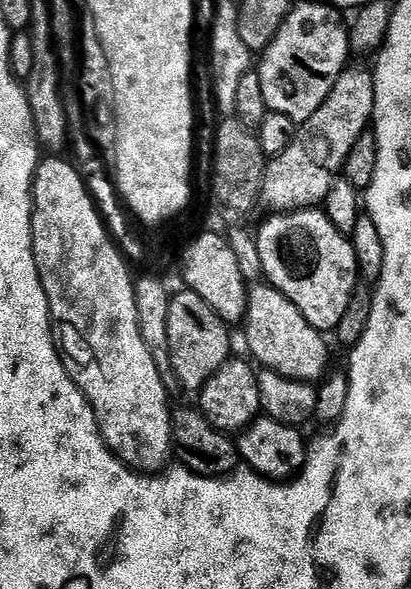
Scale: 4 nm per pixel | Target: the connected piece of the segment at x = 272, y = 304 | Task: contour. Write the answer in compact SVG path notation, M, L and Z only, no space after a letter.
M258 283L249 290L245 325L246 345L251 353L249 356L269 372L307 383L317 382L326 373L327 338L310 326L308 319L304 319L298 308L273 285Z

